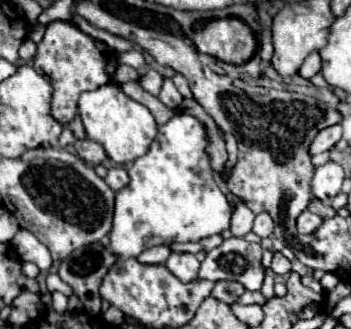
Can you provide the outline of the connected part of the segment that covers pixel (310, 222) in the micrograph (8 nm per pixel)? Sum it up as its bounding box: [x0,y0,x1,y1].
[298,210,322,234]

